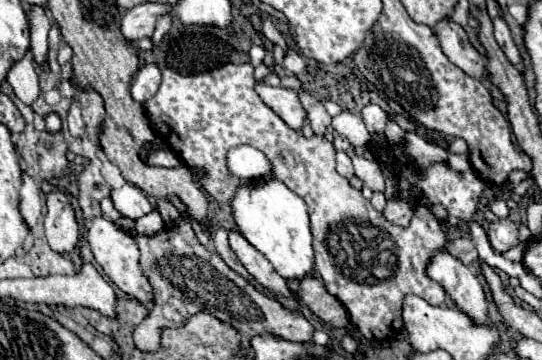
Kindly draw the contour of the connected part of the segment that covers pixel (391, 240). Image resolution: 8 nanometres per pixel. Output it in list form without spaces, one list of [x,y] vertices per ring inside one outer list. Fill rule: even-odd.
[[[226,63],[226,65],[222,65],[222,67],[216,67],[216,69],[212,69],[212,71],[204,71],[204,73],[198,73],[198,75],[180,75],[180,73],[176,73],[174,69],[164,69],[162,71],[162,85],[160,85],[160,89],[158,89],[158,93],[152,97],[152,99],[148,99],[146,103],[144,103],[144,109],[146,109],[146,113],[148,113],[148,119],[152,121],[152,127],[154,129],[166,129],[166,135],[164,135],[164,139],[166,139],[166,143],[170,143],[170,147],[174,149],[174,153],[180,157],[180,161],[184,161],[190,169],[196,169],[196,177],[198,177],[198,183],[200,183],[200,187],[206,191],[206,193],[210,193],[218,203],[228,203],[230,201],[230,197],[232,197],[232,193],[234,193],[234,189],[236,189],[236,185],[240,185],[240,181],[236,181],[234,177],[228,177],[228,171],[226,171],[226,165],[224,165],[224,161],[226,161],[226,153],[228,153],[228,149],[230,147],[236,147],[236,145],[242,145],[242,143],[246,143],[246,145],[252,145],[252,147],[256,147],[256,149],[260,149],[270,161],[272,161],[272,165],[274,165],[274,173],[276,173],[276,177],[280,177],[294,193],[298,193],[304,201],[306,201],[306,205],[308,205],[308,213],[310,213],[310,229],[312,229],[312,247],[314,247],[314,269],[320,273],[320,277],[324,279],[324,285],[326,285],[326,289],[328,289],[328,293],[330,295],[334,295],[344,307],[346,307],[346,311],[348,311],[348,315],[350,315],[350,321],[358,327],[358,331],[368,339],[368,341],[382,341],[382,339],[392,339],[392,337],[396,337],[398,333],[400,333],[400,329],[402,329],[402,317],[400,317],[400,305],[402,305],[402,299],[404,299],[404,295],[408,295],[408,293],[416,293],[418,297],[422,297],[424,301],[428,301],[430,305],[442,305],[444,303],[444,299],[446,299],[446,291],[436,283],[436,281],[432,281],[428,275],[426,275],[426,269],[428,269],[428,265],[430,265],[430,259],[436,255],[436,253],[440,253],[440,251],[444,251],[446,249],[446,237],[444,237],[444,231],[442,231],[442,227],[440,227],[440,223],[436,221],[436,217],[424,207],[424,205],[420,205],[418,209],[414,209],[414,217],[412,217],[412,221],[410,221],[410,225],[408,227],[400,227],[400,225],[394,225],[394,223],[390,223],[380,211],[376,211],[374,207],[372,207],[372,203],[362,195],[362,191],[358,191],[358,189],[354,189],[352,185],[350,185],[350,181],[346,179],[346,177],[342,177],[338,171],[336,171],[336,163],[334,163],[334,155],[336,155],[336,151],[334,151],[334,147],[332,147],[332,143],[326,139],[326,137],[304,137],[302,135],[302,131],[294,131],[294,129],[290,129],[258,95],[256,95],[256,91],[254,91],[254,85],[256,85],[256,81],[254,81],[254,67],[250,65],[250,63],[242,63],[242,65],[234,65],[234,63]]]

